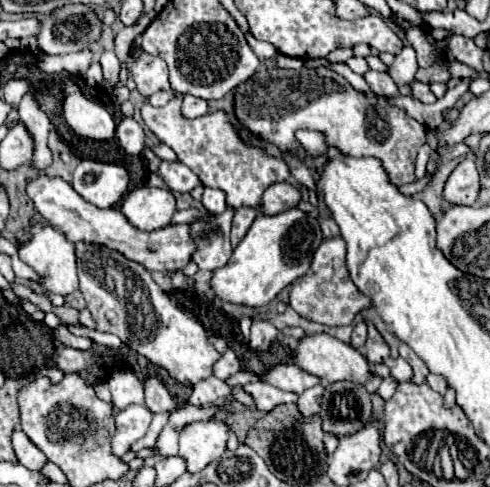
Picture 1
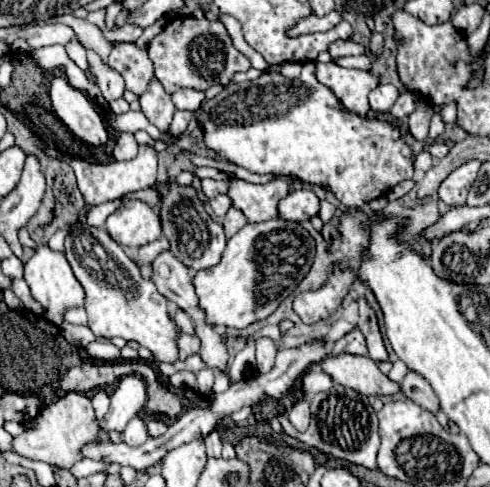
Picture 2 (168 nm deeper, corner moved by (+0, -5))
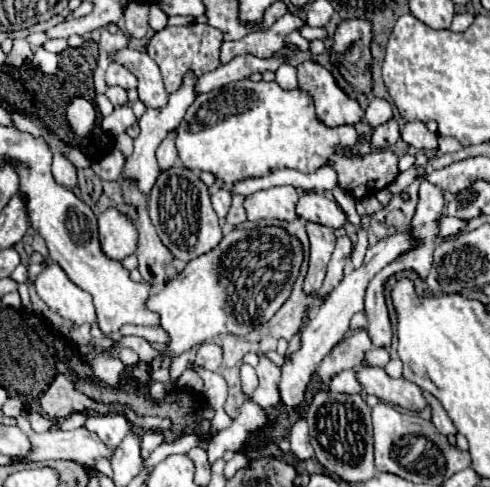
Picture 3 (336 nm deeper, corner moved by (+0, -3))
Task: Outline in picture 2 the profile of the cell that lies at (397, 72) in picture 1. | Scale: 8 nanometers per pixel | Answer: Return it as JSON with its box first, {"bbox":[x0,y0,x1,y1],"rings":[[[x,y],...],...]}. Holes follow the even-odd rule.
{"bbox":[317,63,381,115],"rings":[[[317,63],[317,79],[331,87],[331,91],[349,111],[359,115],[367,115],[367,95],[381,81],[371,71],[345,69],[335,63]]]}

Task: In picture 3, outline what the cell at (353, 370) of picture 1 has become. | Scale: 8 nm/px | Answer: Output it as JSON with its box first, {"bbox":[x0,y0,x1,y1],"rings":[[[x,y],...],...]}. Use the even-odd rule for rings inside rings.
{"bbox":[357,367,427,411],"rings":[[[359,367],[357,379],[363,385],[367,395],[375,395],[383,403],[399,405],[409,411],[423,411],[427,407],[427,401],[423,397],[423,391],[407,381],[407,379],[393,379],[385,373],[385,369],[379,367]]]}

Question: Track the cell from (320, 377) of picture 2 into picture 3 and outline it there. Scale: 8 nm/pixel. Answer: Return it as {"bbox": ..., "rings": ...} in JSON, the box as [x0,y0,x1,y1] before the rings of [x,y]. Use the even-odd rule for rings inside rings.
{"bbox":[329,371,363,393],"rings":[[[343,371],[343,373],[335,375],[329,381],[329,389],[339,391],[339,393],[363,393],[363,387],[359,385],[355,371]]]}

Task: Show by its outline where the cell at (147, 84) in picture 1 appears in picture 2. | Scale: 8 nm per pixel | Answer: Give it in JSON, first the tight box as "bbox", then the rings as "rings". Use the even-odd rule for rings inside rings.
{"bbox":[107,43,155,95],"rings":[[[117,43],[111,49],[107,63],[123,75],[125,87],[135,95],[147,91],[151,79],[155,79],[155,67],[147,51],[137,47],[135,43]]]}

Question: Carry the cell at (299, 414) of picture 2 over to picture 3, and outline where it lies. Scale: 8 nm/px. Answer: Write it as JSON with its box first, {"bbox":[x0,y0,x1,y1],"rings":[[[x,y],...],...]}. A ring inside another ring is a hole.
{"bbox":[289,419,315,459],"rings":[[[299,419],[291,433],[289,433],[289,441],[291,441],[291,453],[297,457],[297,459],[313,459],[315,453],[311,449],[311,443],[309,443],[309,433],[307,433],[307,423],[305,419]]]}

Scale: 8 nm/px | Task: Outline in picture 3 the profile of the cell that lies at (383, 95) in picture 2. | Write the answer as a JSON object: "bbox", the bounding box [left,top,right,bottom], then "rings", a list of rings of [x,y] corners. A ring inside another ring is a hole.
{"bbox":[365,97,393,127],"rings":[[[373,97],[369,101],[369,107],[365,109],[365,121],[371,127],[379,127],[379,125],[391,121],[391,117],[393,117],[391,103],[387,103],[385,99],[377,99],[377,97]]]}

